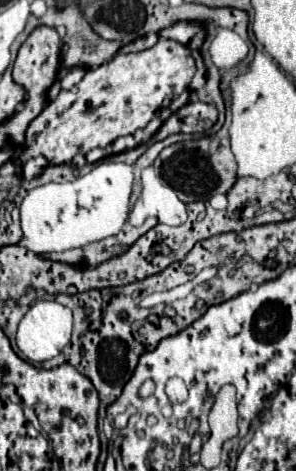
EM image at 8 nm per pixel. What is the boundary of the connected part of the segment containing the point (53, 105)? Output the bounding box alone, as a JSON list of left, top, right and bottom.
[17,36,197,164]

